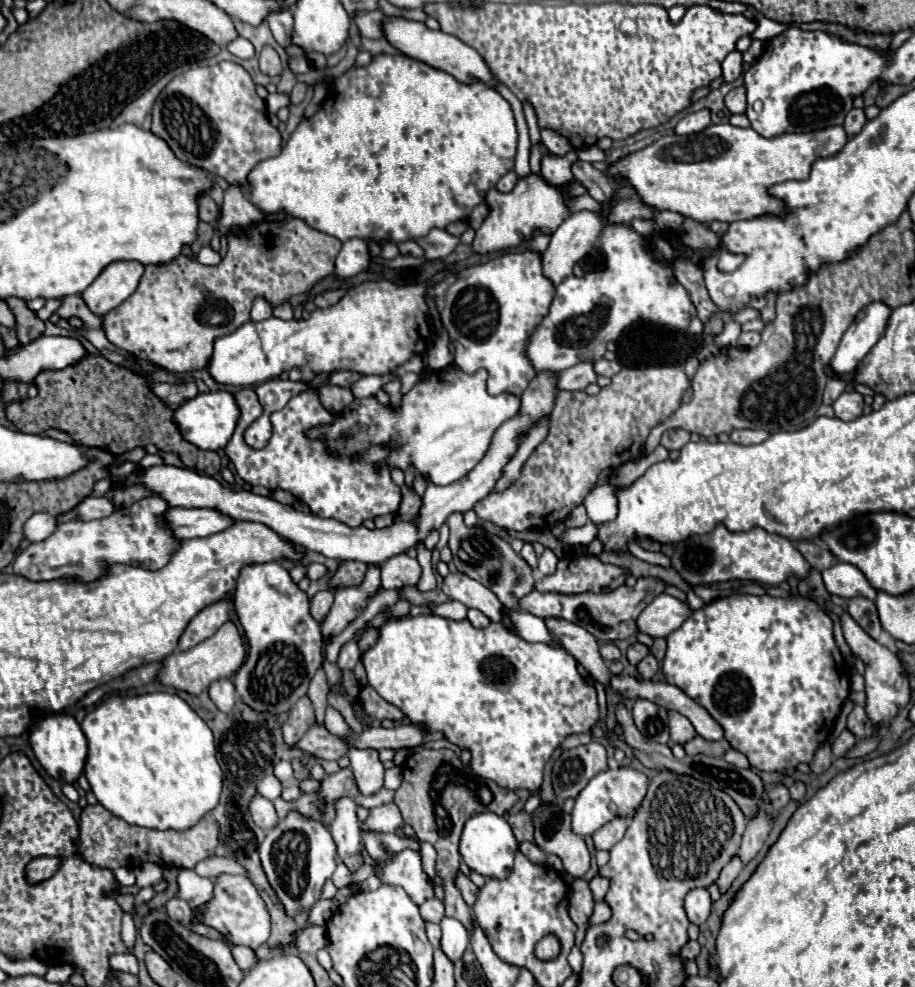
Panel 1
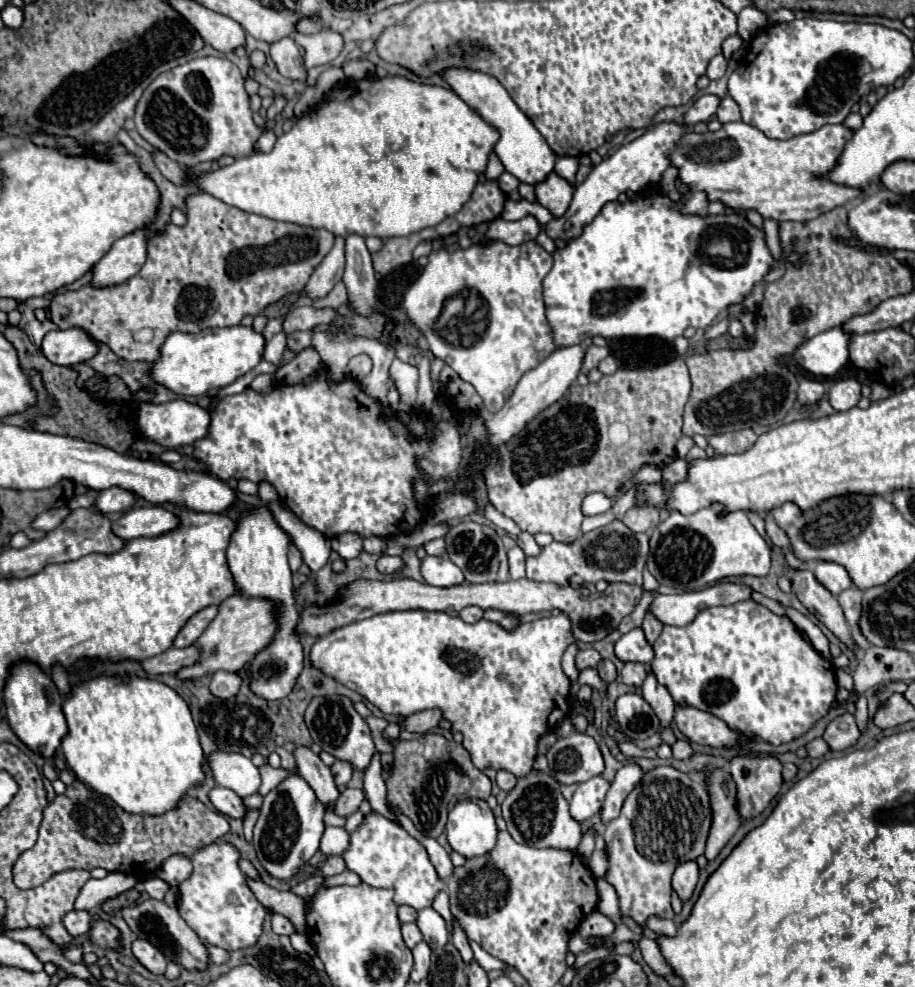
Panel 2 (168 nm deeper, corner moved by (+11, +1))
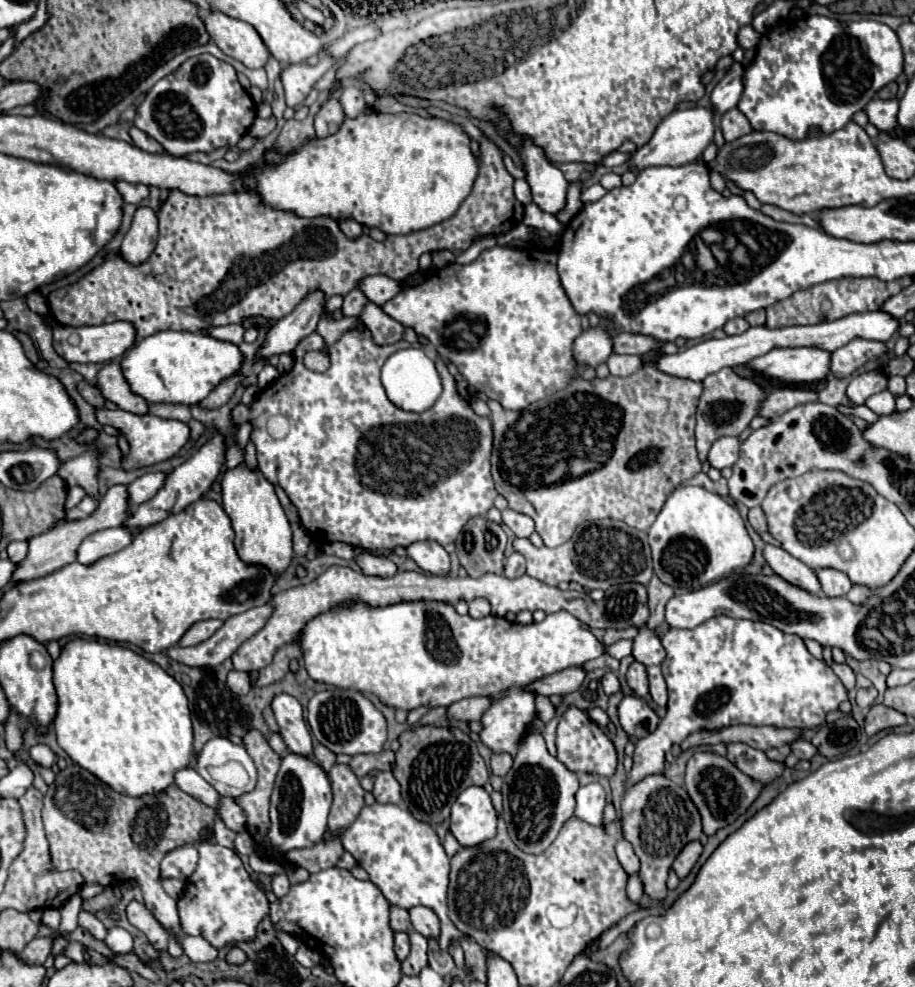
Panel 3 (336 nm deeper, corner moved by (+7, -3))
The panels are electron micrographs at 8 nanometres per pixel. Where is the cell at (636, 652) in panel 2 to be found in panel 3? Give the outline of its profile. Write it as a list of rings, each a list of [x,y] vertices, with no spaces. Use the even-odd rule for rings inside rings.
[[[647,626],[639,628],[639,634],[633,638],[633,656],[645,666],[661,664],[665,658],[665,648],[661,646],[659,636]]]

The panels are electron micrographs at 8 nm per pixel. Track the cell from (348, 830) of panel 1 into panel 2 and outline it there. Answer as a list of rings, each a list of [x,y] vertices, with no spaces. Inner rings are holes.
[[[297,746],[295,760],[297,760],[299,774],[313,788],[313,792],[317,794],[317,800],[325,806],[325,810],[335,810],[339,788],[333,782],[331,770],[321,762],[317,754],[313,754],[309,748],[303,748],[303,746]]]

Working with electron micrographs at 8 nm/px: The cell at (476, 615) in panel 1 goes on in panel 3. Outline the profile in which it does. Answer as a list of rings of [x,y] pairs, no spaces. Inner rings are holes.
[[[475,598],[469,602],[469,616],[473,618],[481,618],[481,616],[489,616],[491,614],[491,604],[485,598]]]

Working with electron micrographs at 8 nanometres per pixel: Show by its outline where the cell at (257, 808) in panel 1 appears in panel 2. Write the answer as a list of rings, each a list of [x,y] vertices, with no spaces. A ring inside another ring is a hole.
[[[215,786],[209,794],[213,806],[225,814],[225,816],[231,816],[231,818],[243,818],[247,808],[243,804],[243,800],[229,788],[223,788],[223,786]]]

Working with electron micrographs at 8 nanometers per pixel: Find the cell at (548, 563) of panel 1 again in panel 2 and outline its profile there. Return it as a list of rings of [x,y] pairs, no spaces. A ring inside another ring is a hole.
[[[529,532],[519,534],[519,536],[517,536],[517,544],[519,544],[519,548],[525,552],[525,556],[537,556],[537,554],[541,554],[541,550],[543,550]]]

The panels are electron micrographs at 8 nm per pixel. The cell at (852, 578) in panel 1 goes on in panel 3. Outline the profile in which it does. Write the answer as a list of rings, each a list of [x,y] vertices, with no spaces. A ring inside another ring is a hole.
[[[833,568],[817,570],[817,578],[819,578],[821,590],[825,596],[845,596],[853,586],[853,582],[849,580],[847,574],[833,570]]]

